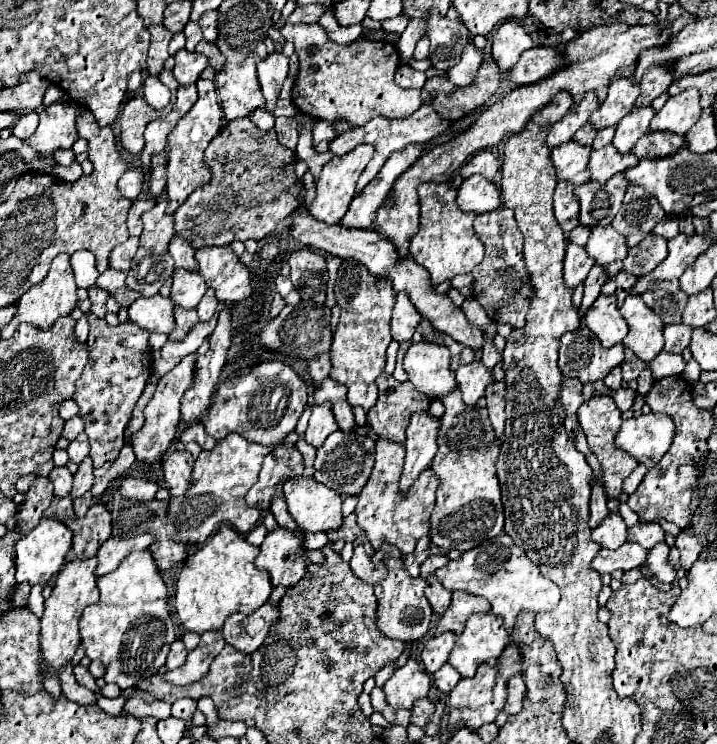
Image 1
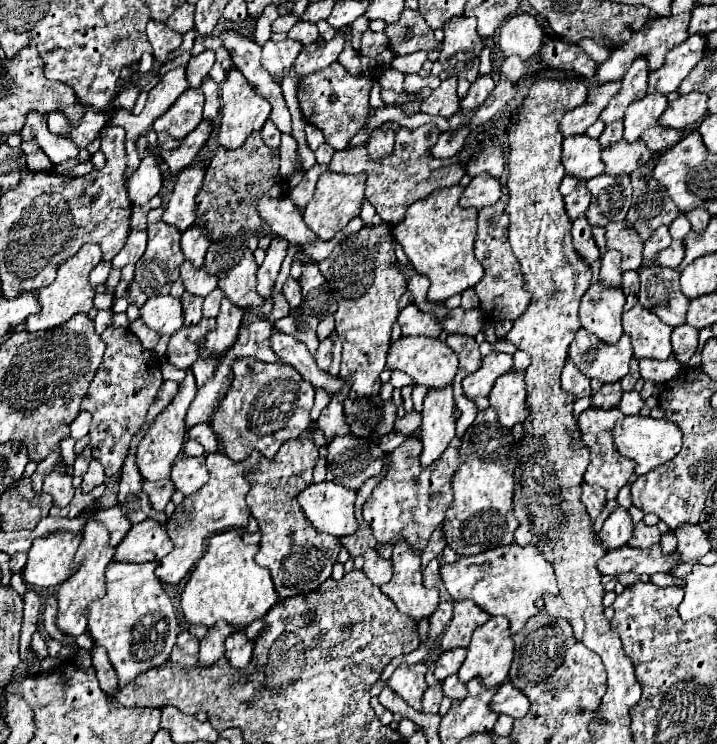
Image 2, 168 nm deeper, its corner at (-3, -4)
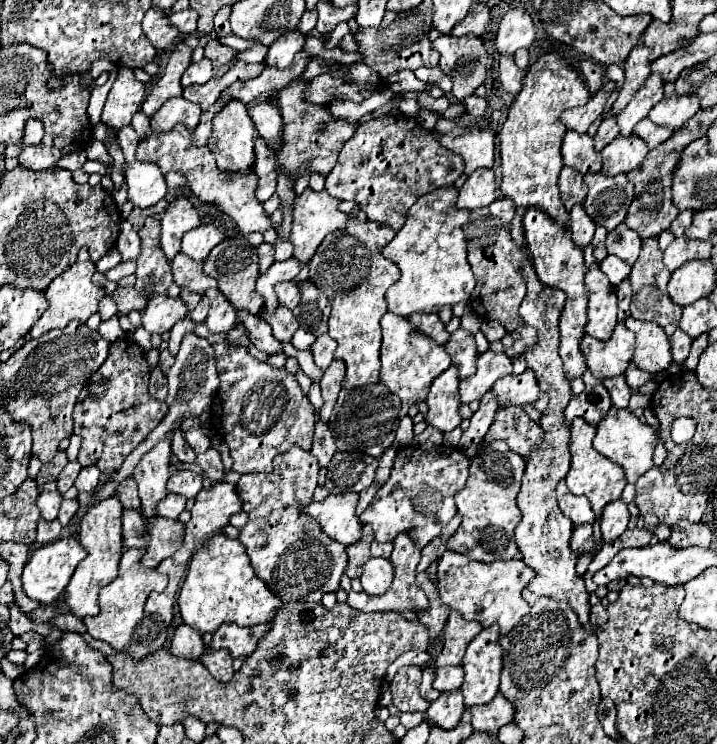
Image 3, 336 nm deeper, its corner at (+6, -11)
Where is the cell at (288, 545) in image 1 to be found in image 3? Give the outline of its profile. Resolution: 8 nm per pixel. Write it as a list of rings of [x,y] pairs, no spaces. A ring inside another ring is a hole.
[[[293,445],[289,451],[277,455],[273,459],[271,473],[245,473],[237,483],[237,493],[243,501],[243,511],[249,515],[249,523],[241,529],[239,541],[245,545],[247,555],[251,557],[251,565],[255,575],[267,583],[271,593],[283,603],[289,601],[319,601],[327,591],[337,591],[341,575],[345,573],[347,553],[345,545],[329,539],[321,529],[317,529],[317,521],[309,519],[309,515],[301,513],[301,507],[313,501],[313,489],[317,485],[319,463],[317,457],[309,451]]]

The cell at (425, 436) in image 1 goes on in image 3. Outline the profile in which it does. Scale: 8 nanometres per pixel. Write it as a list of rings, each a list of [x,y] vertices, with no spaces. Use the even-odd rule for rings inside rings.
[[[449,367],[431,383],[429,395],[425,399],[429,407],[425,413],[425,423],[441,433],[451,433],[463,421],[457,411],[461,405],[461,401],[457,399],[457,383],[457,369]]]

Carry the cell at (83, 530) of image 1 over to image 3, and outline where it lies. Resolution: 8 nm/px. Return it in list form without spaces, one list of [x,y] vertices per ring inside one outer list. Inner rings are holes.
[[[125,509],[123,517],[121,517],[121,533],[123,533],[123,549],[129,547],[137,547],[143,549],[145,547],[145,539],[143,539],[143,531],[145,531],[145,521],[137,511]]]

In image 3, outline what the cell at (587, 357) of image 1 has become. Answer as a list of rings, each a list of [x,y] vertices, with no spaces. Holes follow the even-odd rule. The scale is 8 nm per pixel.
[[[623,321],[615,327],[611,339],[597,341],[585,335],[579,341],[579,349],[585,357],[587,369],[597,379],[609,379],[623,375],[635,347],[635,335],[623,325]]]

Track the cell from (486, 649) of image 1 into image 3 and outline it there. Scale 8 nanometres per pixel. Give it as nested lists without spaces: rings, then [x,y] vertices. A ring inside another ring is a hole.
[[[499,627],[483,629],[469,645],[463,657],[465,681],[461,693],[465,707],[489,703],[499,691],[503,649],[499,645]]]

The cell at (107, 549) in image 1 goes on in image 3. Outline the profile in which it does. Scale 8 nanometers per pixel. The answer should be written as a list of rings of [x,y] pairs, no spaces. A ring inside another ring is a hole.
[[[151,517],[145,521],[147,549],[145,555],[141,557],[141,565],[157,567],[159,559],[173,555],[173,551],[177,549],[177,543],[181,541],[183,535],[183,523],[165,517]]]

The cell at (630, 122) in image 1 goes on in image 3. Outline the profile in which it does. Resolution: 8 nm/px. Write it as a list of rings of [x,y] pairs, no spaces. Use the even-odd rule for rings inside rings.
[[[651,75],[643,87],[633,95],[633,99],[629,101],[629,105],[617,115],[617,125],[621,129],[623,137],[629,137],[631,131],[635,129],[635,125],[645,119],[649,115],[649,111],[653,109],[655,103],[659,103],[663,99],[663,83],[661,79],[657,79],[657,75]]]

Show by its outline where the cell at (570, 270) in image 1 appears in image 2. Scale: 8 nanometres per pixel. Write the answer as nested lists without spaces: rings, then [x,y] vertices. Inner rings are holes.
[[[580,216],[578,220],[574,220],[572,224],[572,240],[574,240],[574,246],[576,250],[580,252],[580,256],[592,264],[600,258],[600,252],[598,252],[598,246],[594,244],[594,236],[592,236],[592,226],[588,224],[586,216]]]

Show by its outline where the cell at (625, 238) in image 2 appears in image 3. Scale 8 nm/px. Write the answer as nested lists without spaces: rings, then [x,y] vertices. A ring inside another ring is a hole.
[[[621,223],[613,231],[607,233],[605,247],[607,247],[607,253],[613,253],[615,257],[633,265],[641,251],[641,239],[637,233],[633,233],[633,229],[629,229],[625,223]]]

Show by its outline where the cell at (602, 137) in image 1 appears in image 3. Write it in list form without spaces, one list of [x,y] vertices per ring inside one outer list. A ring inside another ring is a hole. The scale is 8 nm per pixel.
[[[605,117],[603,123],[599,125],[597,133],[595,133],[595,151],[601,151],[607,143],[611,143],[615,137],[619,135],[619,127],[615,123],[615,117]]]

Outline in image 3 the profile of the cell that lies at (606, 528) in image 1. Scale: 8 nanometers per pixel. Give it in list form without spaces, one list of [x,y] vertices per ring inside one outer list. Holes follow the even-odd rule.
[[[613,501],[603,509],[601,515],[601,533],[603,533],[603,541],[615,541],[625,529],[627,529],[627,521],[629,521],[629,511],[627,511],[627,503]]]

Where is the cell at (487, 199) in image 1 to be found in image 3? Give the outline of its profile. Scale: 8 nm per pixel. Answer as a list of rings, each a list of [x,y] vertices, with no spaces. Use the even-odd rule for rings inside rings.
[[[481,169],[467,177],[465,185],[459,189],[457,207],[459,209],[481,209],[489,207],[495,201],[495,179],[493,169]]]

